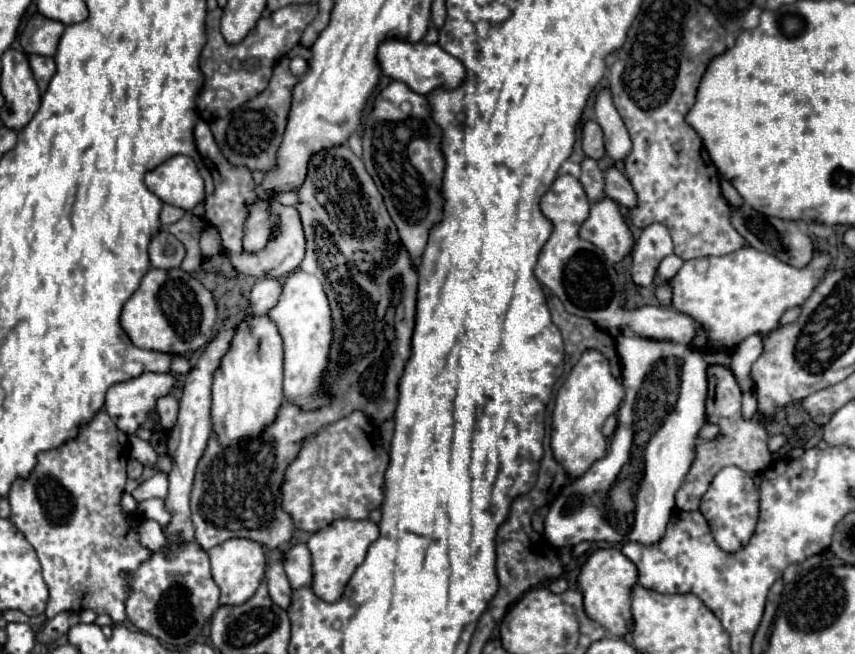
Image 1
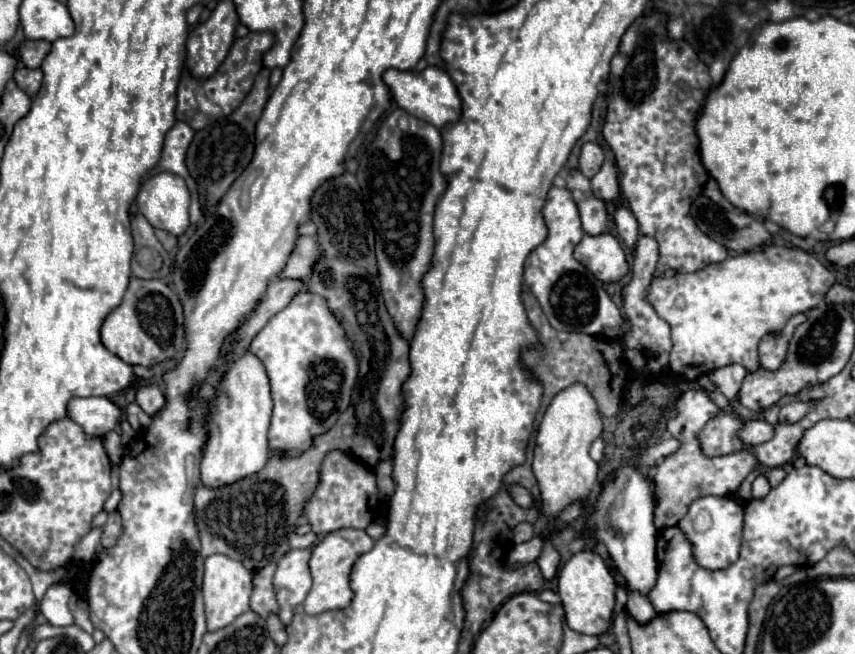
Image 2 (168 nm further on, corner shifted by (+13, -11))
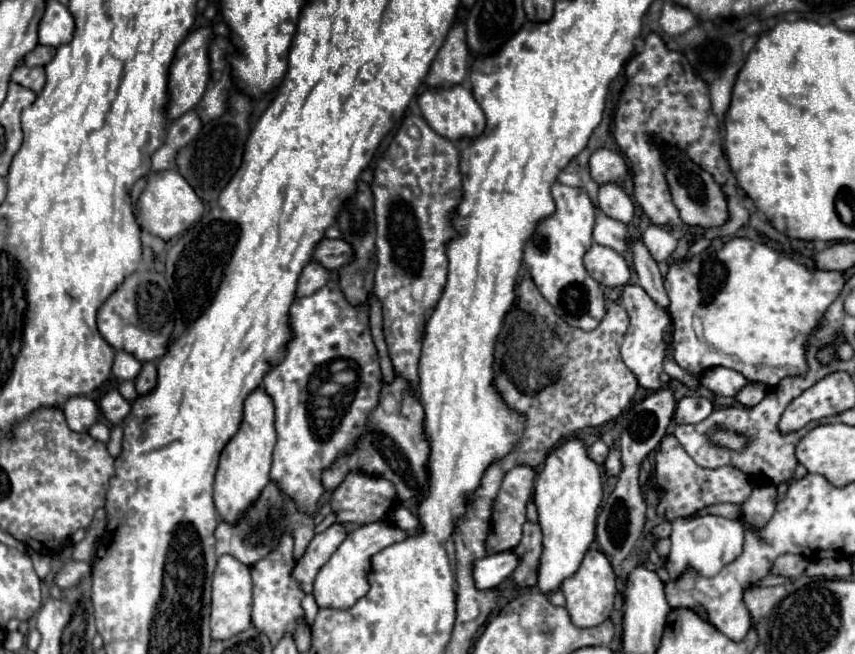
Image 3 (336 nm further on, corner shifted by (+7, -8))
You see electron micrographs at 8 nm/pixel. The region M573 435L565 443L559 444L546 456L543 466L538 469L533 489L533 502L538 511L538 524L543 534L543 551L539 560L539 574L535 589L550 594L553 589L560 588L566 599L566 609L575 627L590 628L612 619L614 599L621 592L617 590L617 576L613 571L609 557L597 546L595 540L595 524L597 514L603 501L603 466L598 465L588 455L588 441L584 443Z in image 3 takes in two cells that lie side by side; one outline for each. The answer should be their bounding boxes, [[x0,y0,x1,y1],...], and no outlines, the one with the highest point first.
[[533,435,603,594],[560,546,621,628]]

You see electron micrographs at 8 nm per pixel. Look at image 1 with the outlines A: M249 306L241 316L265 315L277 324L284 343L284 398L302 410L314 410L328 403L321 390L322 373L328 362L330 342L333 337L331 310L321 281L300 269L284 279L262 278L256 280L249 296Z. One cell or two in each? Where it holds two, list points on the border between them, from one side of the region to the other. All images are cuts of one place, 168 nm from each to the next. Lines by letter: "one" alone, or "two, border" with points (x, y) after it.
A: two, border (282, 281), (277, 300), (268, 313)

